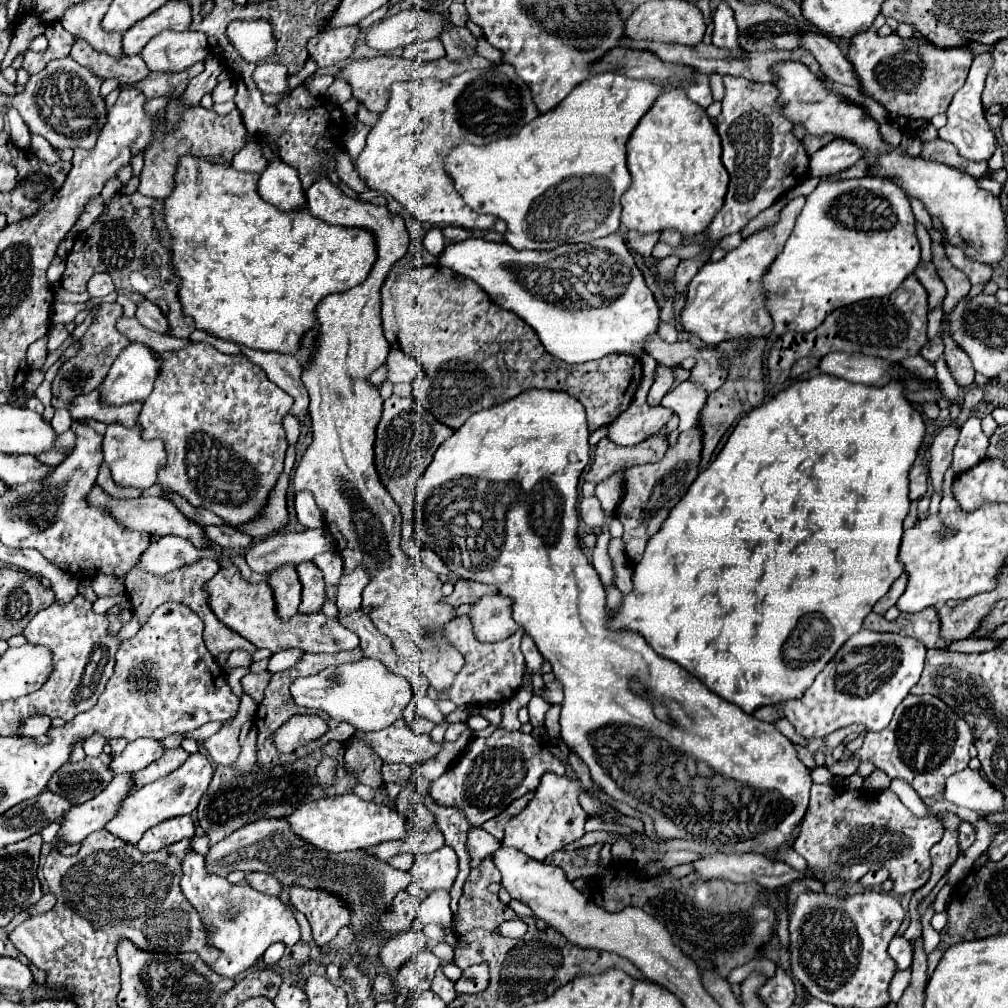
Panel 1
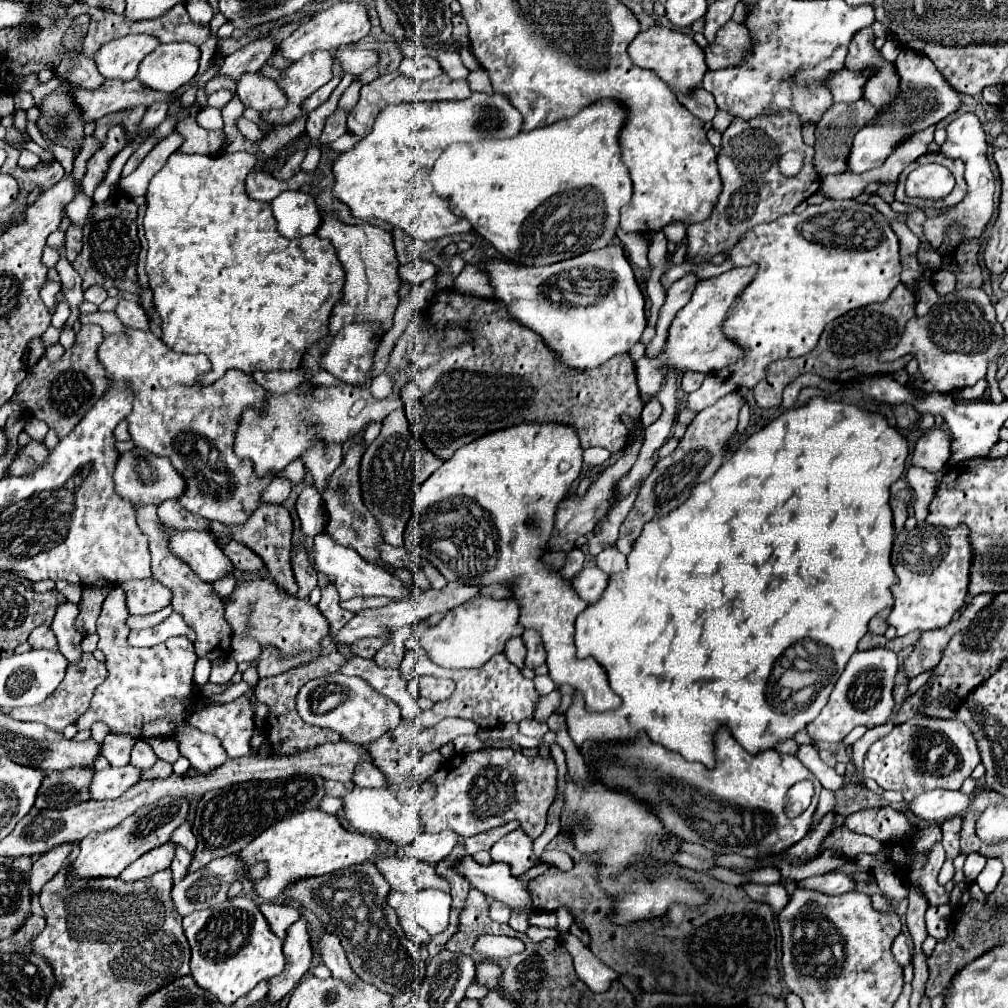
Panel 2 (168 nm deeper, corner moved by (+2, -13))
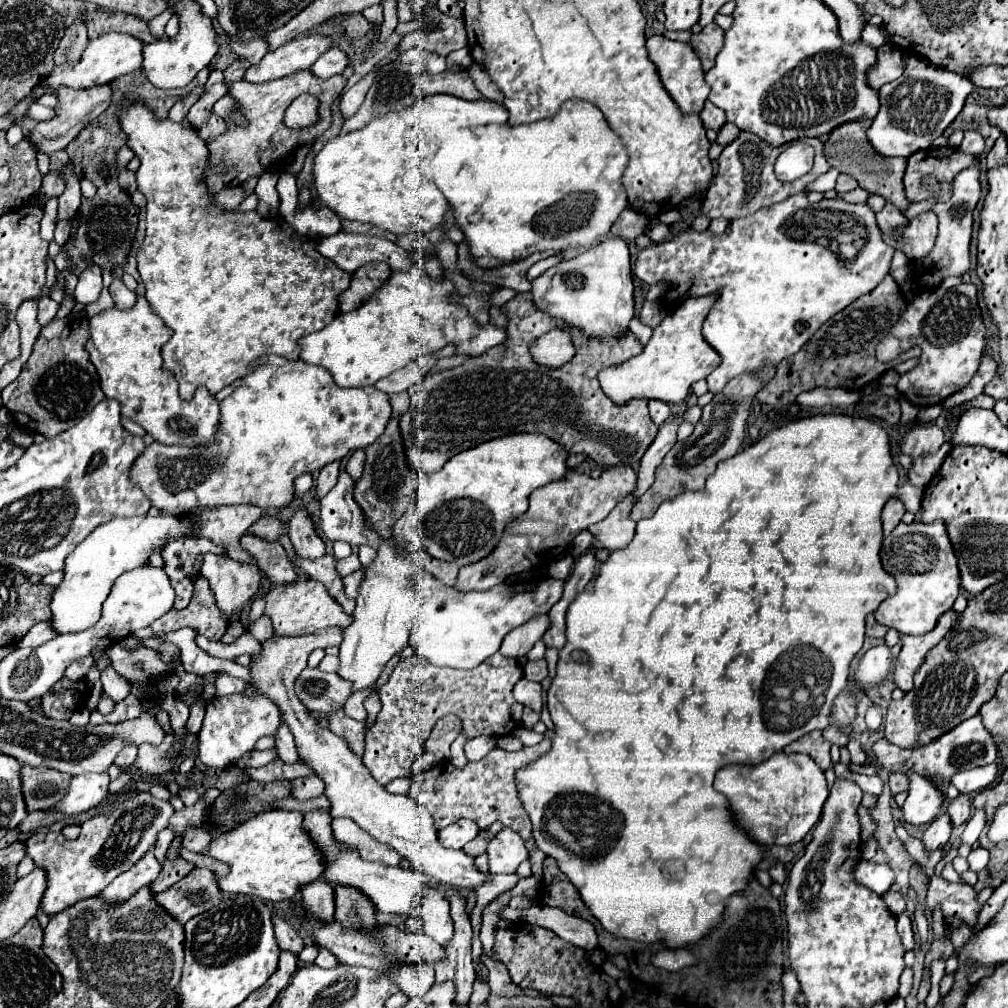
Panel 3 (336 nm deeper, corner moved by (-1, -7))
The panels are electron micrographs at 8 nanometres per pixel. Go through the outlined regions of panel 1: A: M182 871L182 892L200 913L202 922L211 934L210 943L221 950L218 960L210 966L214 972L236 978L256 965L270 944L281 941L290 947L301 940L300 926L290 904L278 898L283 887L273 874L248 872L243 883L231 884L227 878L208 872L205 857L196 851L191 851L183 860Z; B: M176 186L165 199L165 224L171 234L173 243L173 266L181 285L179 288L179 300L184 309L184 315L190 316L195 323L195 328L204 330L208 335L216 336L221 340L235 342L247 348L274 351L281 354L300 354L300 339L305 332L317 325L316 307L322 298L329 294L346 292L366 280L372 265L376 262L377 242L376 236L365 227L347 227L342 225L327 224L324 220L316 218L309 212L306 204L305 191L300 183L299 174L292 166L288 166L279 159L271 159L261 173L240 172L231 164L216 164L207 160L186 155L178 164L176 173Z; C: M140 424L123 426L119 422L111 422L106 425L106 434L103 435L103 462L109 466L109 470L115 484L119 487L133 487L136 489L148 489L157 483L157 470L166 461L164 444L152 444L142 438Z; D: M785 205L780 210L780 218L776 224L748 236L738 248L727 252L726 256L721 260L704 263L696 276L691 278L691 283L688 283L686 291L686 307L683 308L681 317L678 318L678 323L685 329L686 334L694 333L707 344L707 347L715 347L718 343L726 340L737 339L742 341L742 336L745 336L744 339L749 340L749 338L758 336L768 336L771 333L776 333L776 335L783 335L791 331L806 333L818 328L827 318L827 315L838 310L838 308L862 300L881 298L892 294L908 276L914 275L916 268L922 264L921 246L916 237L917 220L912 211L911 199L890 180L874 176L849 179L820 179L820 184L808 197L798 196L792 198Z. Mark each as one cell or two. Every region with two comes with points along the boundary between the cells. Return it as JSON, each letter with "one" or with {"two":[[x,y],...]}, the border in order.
{"A":{"two":[[244,882],[260,891],[277,896]]},"B":{"two":[[259,173],[256,188],[268,201],[282,210],[306,207]]},"C":"one","D":{"two":[[807,197],[795,217],[783,248],[762,278],[766,307],[773,320],[773,332]]}}

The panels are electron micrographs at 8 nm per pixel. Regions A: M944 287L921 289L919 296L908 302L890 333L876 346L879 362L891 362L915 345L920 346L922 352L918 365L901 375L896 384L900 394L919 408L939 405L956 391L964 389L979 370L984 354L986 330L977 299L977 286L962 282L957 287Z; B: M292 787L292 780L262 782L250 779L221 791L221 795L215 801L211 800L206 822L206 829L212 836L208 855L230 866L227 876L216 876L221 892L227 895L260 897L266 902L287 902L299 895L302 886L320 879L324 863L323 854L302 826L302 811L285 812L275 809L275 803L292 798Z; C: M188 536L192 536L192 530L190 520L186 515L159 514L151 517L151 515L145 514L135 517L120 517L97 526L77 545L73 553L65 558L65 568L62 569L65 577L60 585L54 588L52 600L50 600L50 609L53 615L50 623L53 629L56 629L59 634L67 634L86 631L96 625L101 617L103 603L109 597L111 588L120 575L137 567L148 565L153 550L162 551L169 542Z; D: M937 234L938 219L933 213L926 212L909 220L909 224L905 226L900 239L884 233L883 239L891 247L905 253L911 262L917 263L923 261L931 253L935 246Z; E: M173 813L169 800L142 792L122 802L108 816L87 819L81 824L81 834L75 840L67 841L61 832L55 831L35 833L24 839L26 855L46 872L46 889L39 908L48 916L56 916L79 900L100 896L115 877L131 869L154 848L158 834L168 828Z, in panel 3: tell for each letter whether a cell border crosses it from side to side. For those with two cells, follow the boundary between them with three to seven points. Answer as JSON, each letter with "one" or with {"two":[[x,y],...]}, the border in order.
{"A":"one","B":{"two":[[274,809],[250,816],[240,824],[212,838]]},"C":"one","D":"one","E":"one"}

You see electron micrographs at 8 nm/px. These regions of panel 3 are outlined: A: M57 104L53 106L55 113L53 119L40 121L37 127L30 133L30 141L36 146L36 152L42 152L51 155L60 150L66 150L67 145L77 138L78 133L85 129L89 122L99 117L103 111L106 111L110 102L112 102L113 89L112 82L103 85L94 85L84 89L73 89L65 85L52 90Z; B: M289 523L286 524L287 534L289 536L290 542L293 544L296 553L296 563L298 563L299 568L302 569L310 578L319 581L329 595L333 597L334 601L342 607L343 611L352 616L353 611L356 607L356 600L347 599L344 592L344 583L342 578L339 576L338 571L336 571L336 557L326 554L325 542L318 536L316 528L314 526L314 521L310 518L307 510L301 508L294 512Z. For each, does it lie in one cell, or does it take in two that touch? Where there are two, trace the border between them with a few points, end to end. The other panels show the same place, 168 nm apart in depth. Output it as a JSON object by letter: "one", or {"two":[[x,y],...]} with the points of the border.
{"A":"one","B":{"two":[[326,554],[315,560],[296,558]]}}

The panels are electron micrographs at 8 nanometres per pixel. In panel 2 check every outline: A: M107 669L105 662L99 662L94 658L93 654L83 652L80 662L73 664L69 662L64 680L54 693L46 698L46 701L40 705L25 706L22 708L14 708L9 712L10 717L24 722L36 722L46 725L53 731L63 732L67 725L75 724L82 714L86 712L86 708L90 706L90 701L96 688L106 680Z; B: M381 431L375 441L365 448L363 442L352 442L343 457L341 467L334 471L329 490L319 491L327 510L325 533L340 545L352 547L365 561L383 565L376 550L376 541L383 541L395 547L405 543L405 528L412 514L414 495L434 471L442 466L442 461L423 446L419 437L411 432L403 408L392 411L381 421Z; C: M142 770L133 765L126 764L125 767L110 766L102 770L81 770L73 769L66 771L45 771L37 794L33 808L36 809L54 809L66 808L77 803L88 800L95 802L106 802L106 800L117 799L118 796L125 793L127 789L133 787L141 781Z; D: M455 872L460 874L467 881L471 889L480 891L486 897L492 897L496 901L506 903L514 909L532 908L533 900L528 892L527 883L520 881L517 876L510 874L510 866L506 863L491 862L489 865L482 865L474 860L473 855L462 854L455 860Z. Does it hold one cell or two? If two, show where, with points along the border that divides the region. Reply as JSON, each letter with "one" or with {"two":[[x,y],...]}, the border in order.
{"A":"one","B":{"two":[[365,448],[358,462],[358,485],[360,487],[361,501],[375,518],[382,540]]},"C":{"two":[[94,770],[86,787],[90,799]]},"D":"one"}

